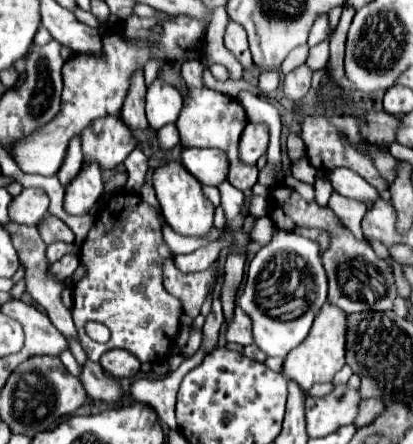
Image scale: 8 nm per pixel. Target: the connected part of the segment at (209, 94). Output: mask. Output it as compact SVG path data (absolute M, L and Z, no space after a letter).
M187 61L187 63L183 63L183 69L181 69L183 79L187 83L187 89L189 89L187 103L183 105L183 111L175 123L179 133L181 133L181 145L183 147L217 147L217 149L225 151L225 155L229 159L227 181L237 189L251 189L257 183L259 171L257 171L257 167L241 165L239 153L237 153L241 131L247 125L245 111L237 99L223 95L223 93L217 93L217 91L211 91L203 85L203 79L201 79L203 67L205 65L201 61Z

